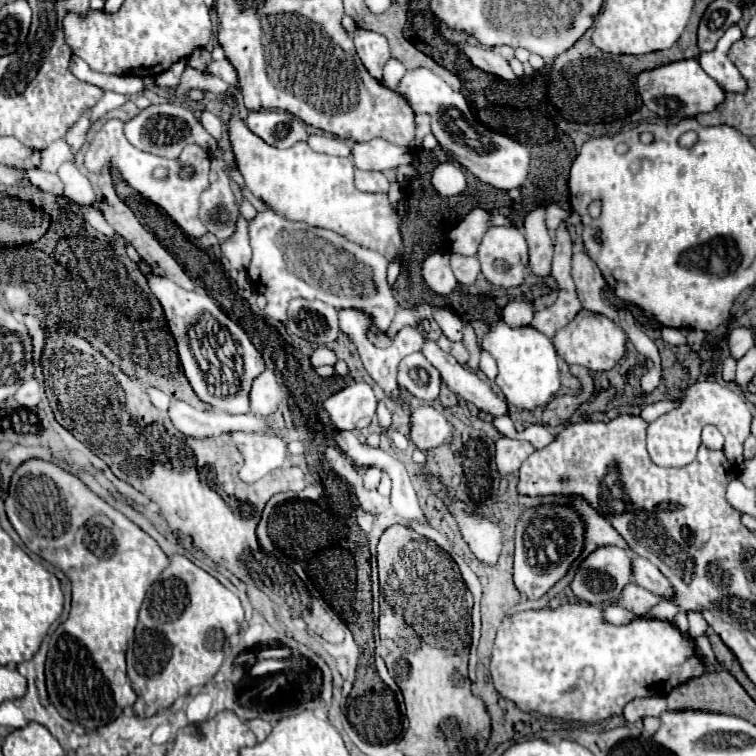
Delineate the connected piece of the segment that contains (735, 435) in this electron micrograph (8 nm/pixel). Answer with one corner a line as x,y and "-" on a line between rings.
694,383
686,385
678,397
678,407
660,415
656,421
648,425
648,453
650,459
660,467
684,467
696,459
696,451
700,447
700,431
706,425
716,425
726,439
728,461
740,465
744,461
742,445
750,435
752,411
746,399
732,391
730,387
722,387
718,383

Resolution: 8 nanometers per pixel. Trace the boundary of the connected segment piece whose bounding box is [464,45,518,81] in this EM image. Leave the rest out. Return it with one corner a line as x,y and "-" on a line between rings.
466,45
464,53
468,55
468,59
472,61
474,67
492,73
504,81
516,81
518,77
514,75
514,71
510,69
508,61
504,61
498,51
490,49
490,47
482,47
482,45

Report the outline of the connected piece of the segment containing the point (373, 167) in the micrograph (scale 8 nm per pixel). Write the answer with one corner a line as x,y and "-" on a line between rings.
384,139
354,143
352,157
354,165
366,171
386,171
386,169
396,169
404,163
412,163
412,153
408,147
398,147

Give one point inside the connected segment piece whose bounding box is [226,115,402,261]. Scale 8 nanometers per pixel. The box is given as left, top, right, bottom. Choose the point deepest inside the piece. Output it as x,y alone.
302,185

